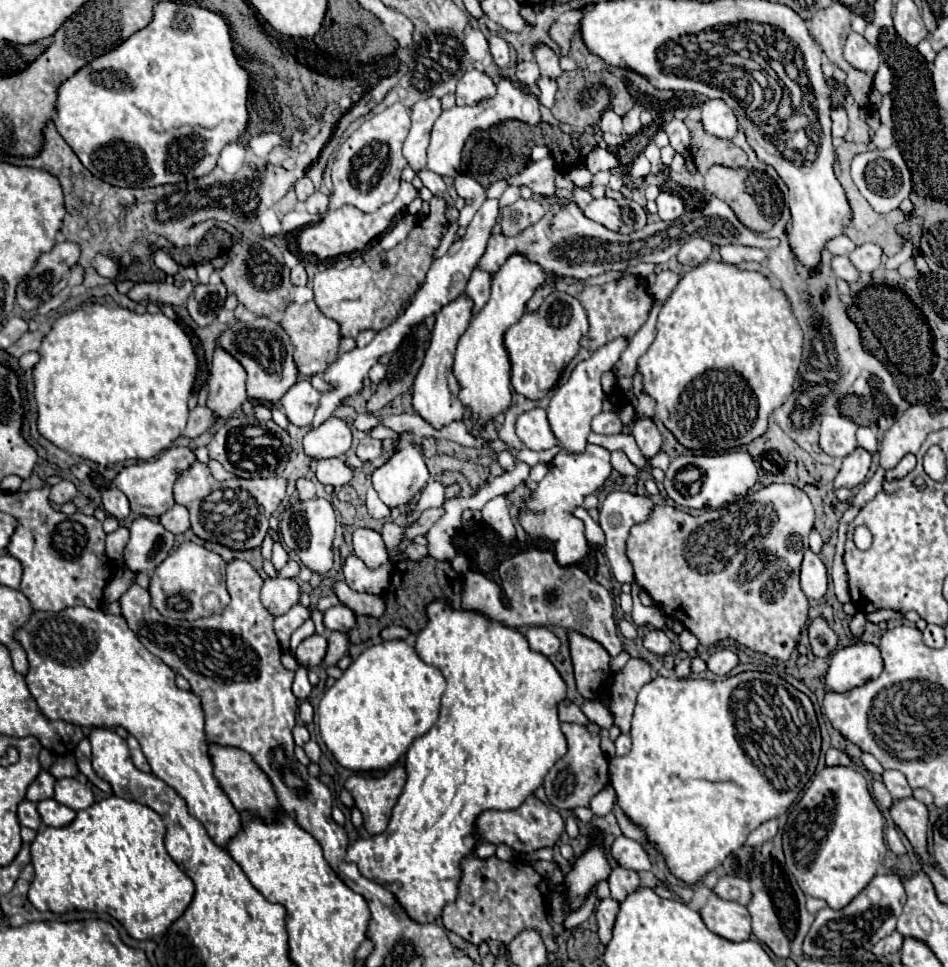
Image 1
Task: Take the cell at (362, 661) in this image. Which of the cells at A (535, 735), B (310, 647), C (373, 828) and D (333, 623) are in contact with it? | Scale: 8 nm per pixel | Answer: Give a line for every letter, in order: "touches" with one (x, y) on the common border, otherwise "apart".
A: touches (440, 699)
B: apart
C: touches (365, 772)
D: apart

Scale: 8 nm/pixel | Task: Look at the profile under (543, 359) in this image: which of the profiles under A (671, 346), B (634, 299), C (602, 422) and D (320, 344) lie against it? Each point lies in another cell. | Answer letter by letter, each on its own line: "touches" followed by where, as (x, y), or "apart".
A: apart
B: touches (587, 318)
C: apart
D: apart

